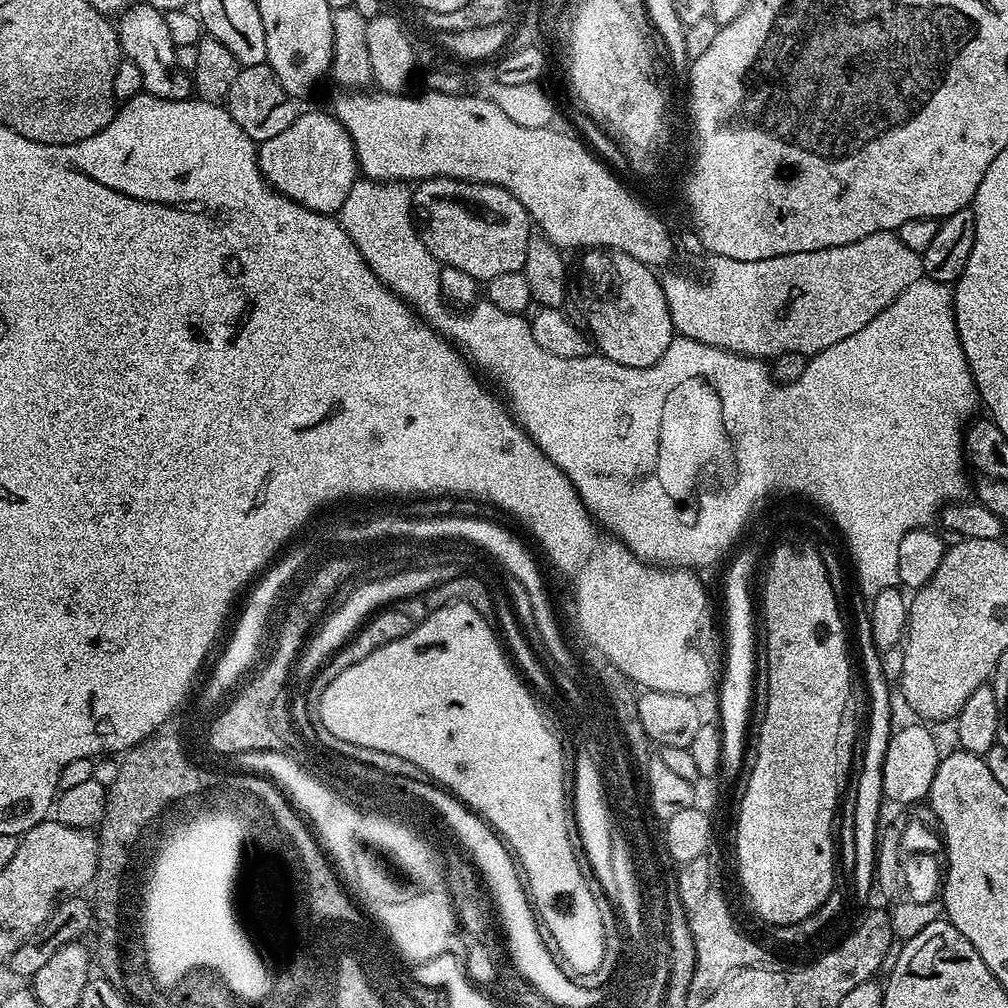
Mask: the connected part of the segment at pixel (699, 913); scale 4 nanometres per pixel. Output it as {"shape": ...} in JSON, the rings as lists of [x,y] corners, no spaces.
{"shape":[[[719,890],[708,892],[702,902],[698,902],[691,909],[688,925],[690,934],[694,938],[694,978],[689,982],[688,998],[700,996],[706,999],[710,990],[718,990],[722,986],[722,978],[730,978],[734,973],[741,972],[744,968],[765,968],[769,965],[768,956],[760,948],[753,944],[747,944],[736,928],[732,927],[732,921],[736,918],[733,910],[728,909],[728,900]]]}

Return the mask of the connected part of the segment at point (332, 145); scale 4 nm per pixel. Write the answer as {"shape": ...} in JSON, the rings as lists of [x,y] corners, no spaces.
{"shape":[[[301,111],[297,115],[294,122],[290,122],[290,126],[286,126],[286,130],[282,130],[282,134],[274,134],[274,138],[259,141],[256,149],[256,161],[260,167],[260,172],[264,176],[265,182],[276,192],[281,192],[286,198],[290,198],[294,202],[298,202],[302,206],[306,206],[312,212],[323,212],[325,214],[339,213],[342,202],[346,202],[346,194],[350,194],[350,190],[358,183],[358,165],[356,162],[356,148],[352,144],[350,134],[344,129],[344,124],[338,122],[335,115],[331,111],[325,112],[304,112]]]}

